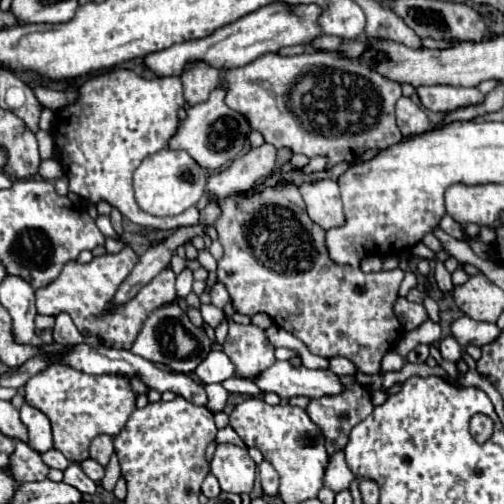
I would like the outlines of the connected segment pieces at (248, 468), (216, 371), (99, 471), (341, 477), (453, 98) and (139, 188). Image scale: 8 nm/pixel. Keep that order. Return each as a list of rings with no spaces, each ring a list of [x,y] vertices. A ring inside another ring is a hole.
[[[218,445],[214,459],[210,463],[212,475],[220,481],[222,491],[228,493],[250,493],[256,479],[256,463],[248,455],[246,447],[238,445]]]
[[[210,351],[208,357],[196,367],[196,375],[204,383],[222,383],[228,377],[234,377],[234,365],[224,351]]]
[[[84,459],[84,461],[80,461],[78,465],[82,467],[82,471],[84,471],[92,481],[96,481],[96,483],[102,481],[102,477],[104,477],[104,467],[102,467],[100,463],[96,463],[94,459]]]
[[[342,451],[336,453],[330,459],[330,465],[328,465],[328,471],[326,471],[326,477],[324,477],[324,485],[330,487],[330,489],[348,489],[352,479],[354,479],[354,475],[350,473],[350,467],[346,465],[344,453]]]
[[[432,85],[418,87],[420,103],[436,113],[452,113],[454,109],[478,105],[484,101],[484,95],[476,87],[452,87],[452,85]]]
[[[162,149],[146,157],[134,171],[134,193],[142,211],[150,215],[178,215],[196,205],[206,187],[206,171],[182,151]]]

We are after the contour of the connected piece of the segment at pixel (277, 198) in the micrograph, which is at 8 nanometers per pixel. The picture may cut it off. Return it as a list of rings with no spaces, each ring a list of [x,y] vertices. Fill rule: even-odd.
[[[278,185],[278,189],[262,189],[262,193],[252,195],[236,193],[224,197],[218,205],[222,213],[214,227],[224,247],[224,257],[218,261],[218,281],[226,287],[234,309],[248,317],[266,313],[274,325],[304,341],[314,355],[326,359],[340,355],[368,375],[380,373],[384,353],[392,349],[402,335],[402,325],[394,315],[394,301],[398,299],[404,271],[362,273],[350,265],[336,265],[326,251],[326,233],[308,217],[296,185]]]

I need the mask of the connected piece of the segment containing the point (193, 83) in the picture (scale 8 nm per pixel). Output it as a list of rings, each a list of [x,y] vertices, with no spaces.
[[[190,63],[180,79],[184,85],[186,103],[196,105],[196,103],[204,103],[212,93],[212,89],[220,85],[220,71],[208,67],[206,63]]]

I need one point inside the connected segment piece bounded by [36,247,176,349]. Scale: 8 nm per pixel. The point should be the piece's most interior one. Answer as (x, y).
(83, 291)

